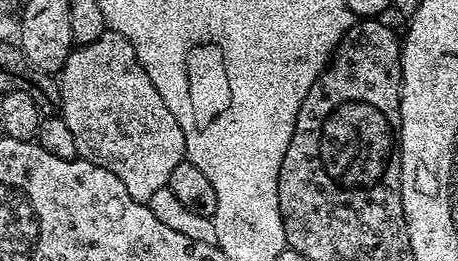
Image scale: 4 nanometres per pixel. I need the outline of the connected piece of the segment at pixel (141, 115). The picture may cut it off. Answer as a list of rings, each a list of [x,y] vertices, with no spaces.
[[[108,31],[93,39],[93,43],[72,48],[57,80],[61,91],[61,115],[65,123],[69,123],[69,132],[73,134],[73,143],[77,143],[82,160],[113,171],[113,175],[125,183],[125,191],[144,203],[156,191],[167,188],[173,167],[185,159],[185,135],[177,119],[173,119],[173,111],[165,107],[165,99],[157,95],[157,87],[153,87],[149,75],[145,75],[145,67],[141,67],[133,43],[129,43],[125,35]]]

